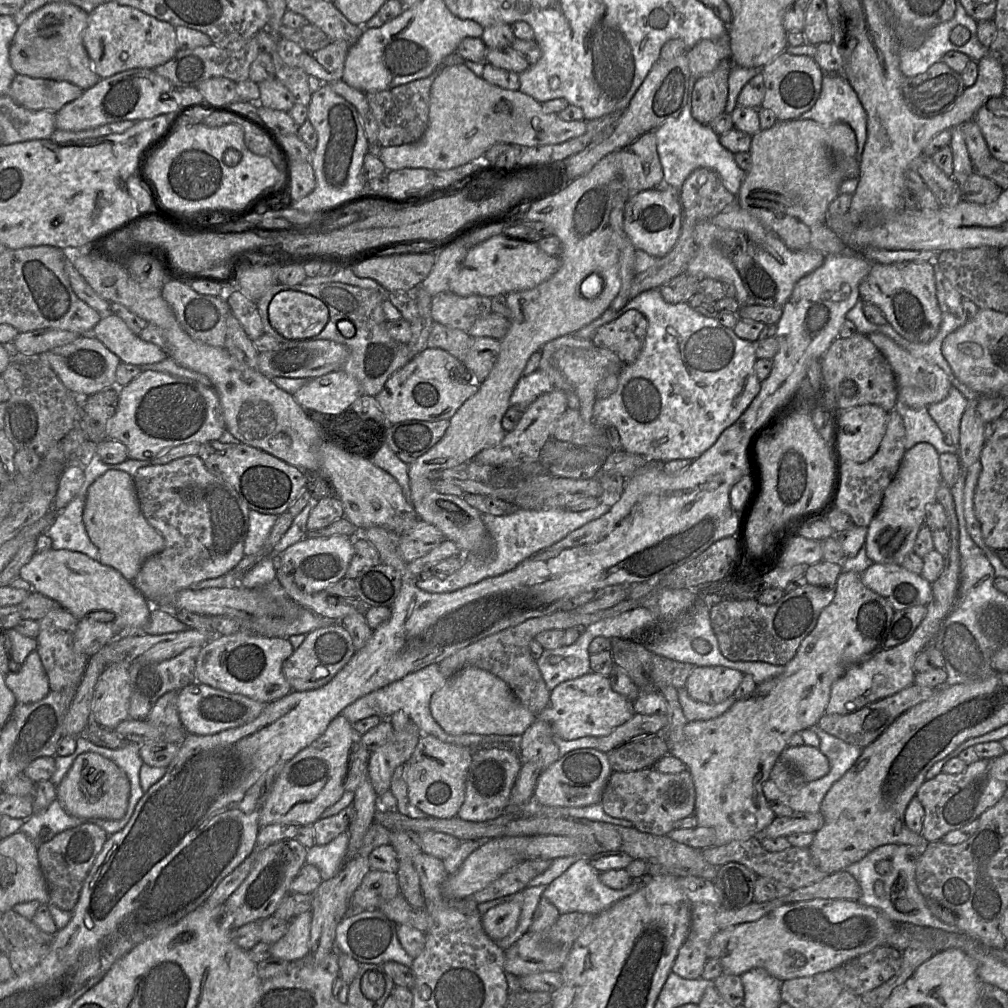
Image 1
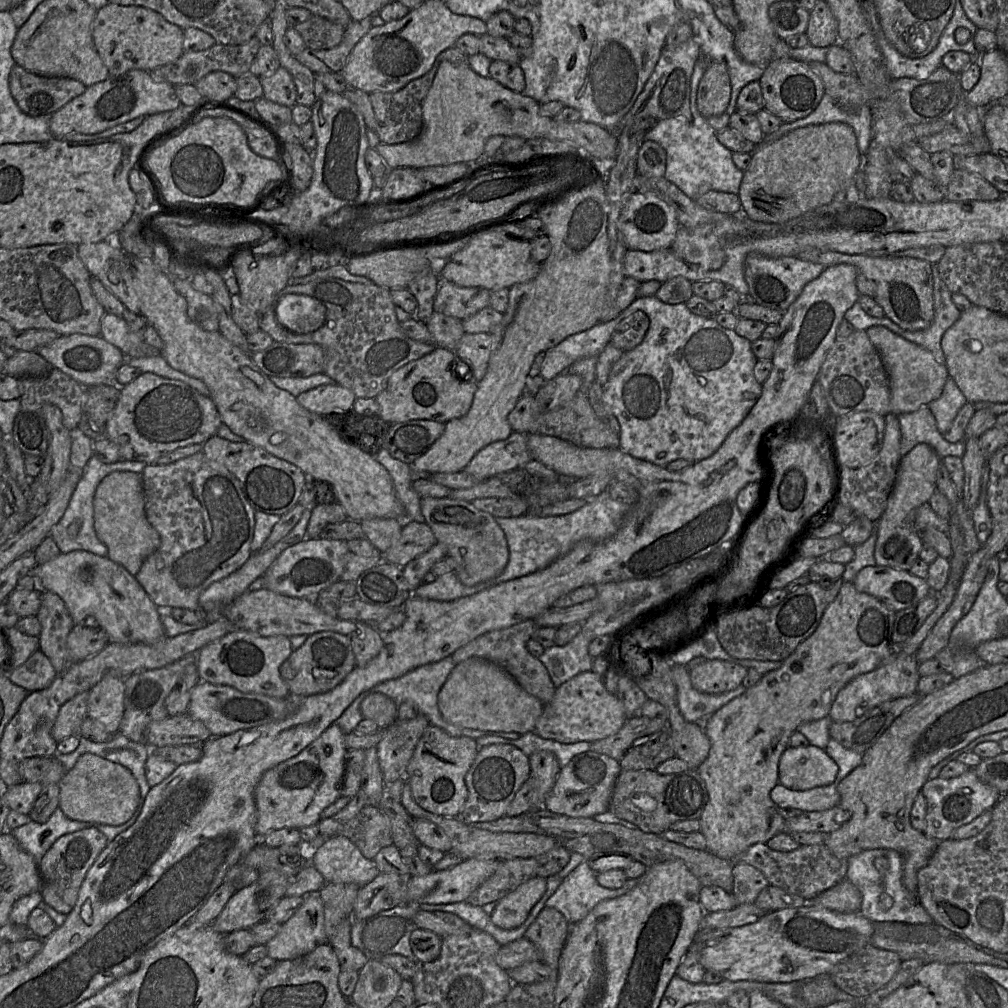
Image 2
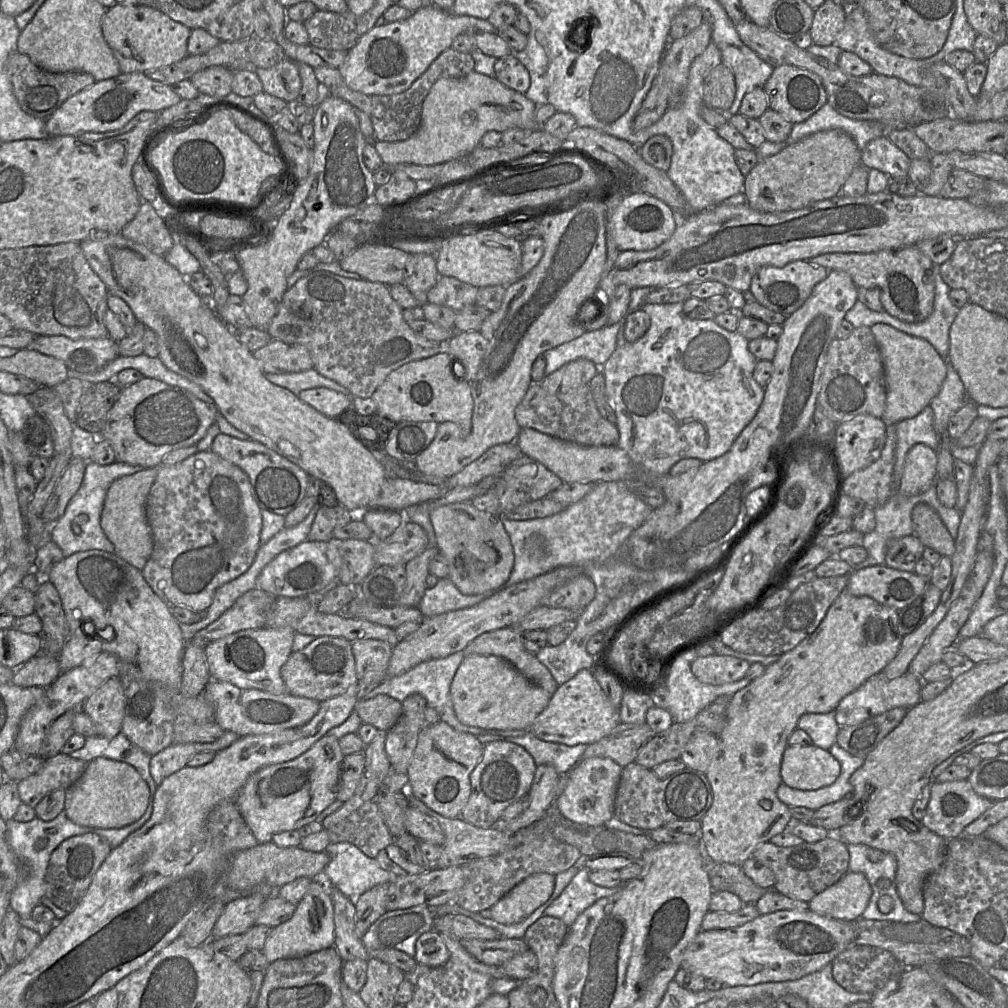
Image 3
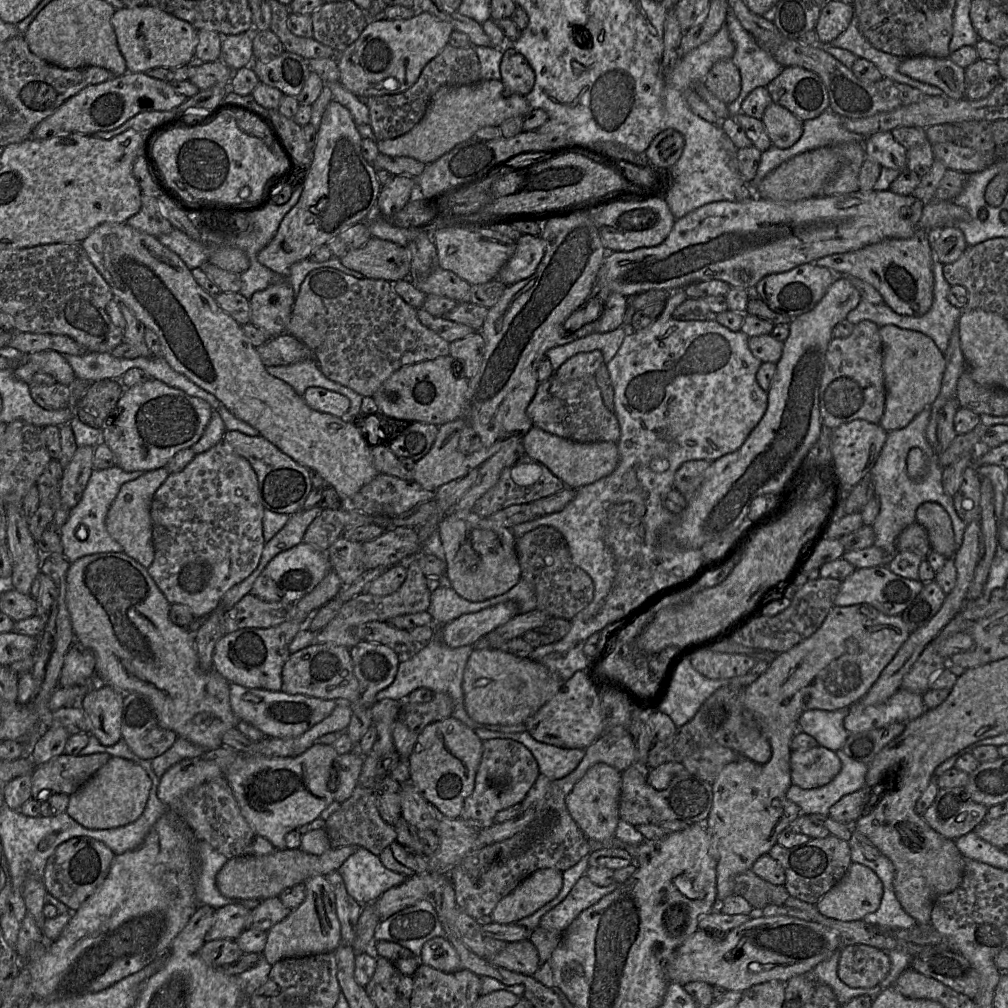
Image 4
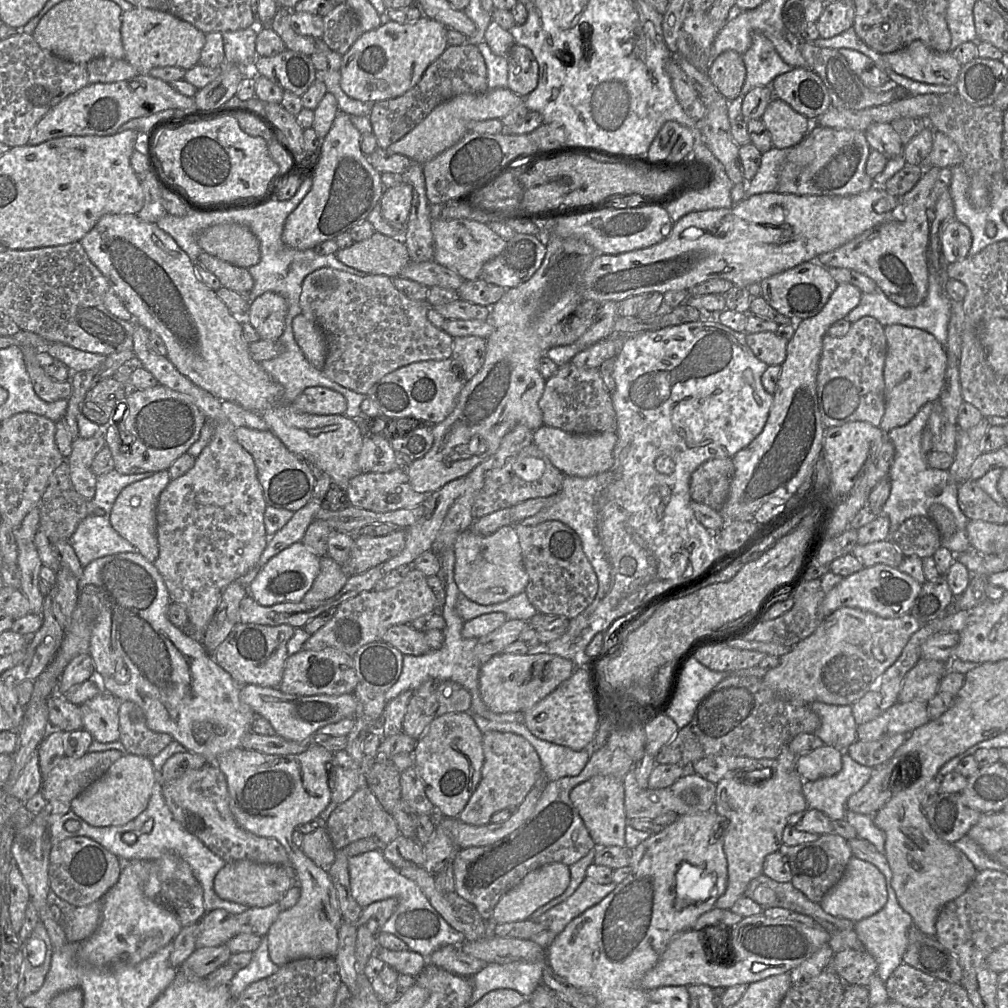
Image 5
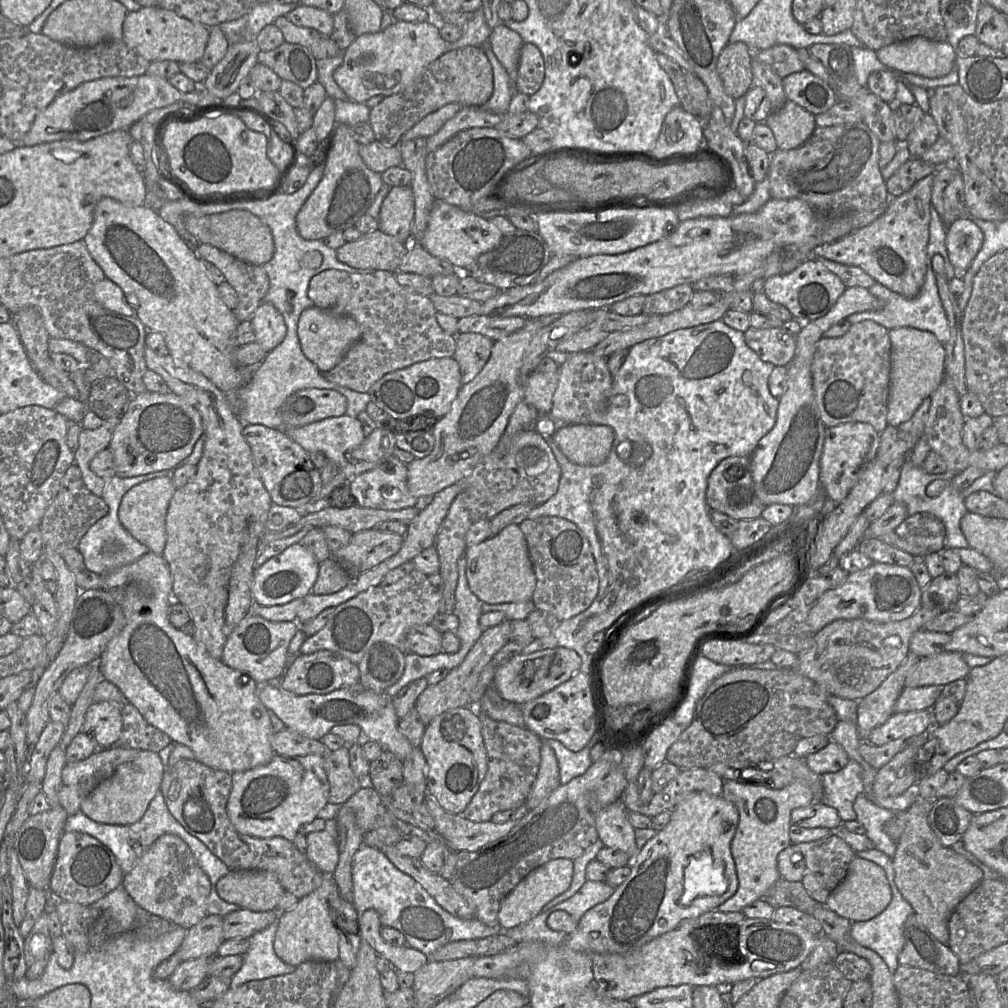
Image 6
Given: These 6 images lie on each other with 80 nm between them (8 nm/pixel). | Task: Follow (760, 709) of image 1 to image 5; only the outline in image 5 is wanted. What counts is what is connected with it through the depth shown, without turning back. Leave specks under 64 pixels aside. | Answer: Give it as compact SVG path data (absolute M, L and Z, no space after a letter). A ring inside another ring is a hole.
M851 607L835 610L822 621L807 638L780 657L779 664L766 672L763 682L781 697L793 704L809 705L822 702L831 705L852 705L866 694L881 675L898 659L910 637L921 624L911 614L899 618L882 618L876 614ZM789 745L782 748L776 758L777 766L768 779L750 781L743 776L727 776L716 784L714 811L727 819L723 836L723 850L727 858L727 887L718 897L715 906L730 909L746 891L749 882L763 874L763 863L767 855L778 851L788 818L808 809L802 792L804 780L796 769L797 756Z

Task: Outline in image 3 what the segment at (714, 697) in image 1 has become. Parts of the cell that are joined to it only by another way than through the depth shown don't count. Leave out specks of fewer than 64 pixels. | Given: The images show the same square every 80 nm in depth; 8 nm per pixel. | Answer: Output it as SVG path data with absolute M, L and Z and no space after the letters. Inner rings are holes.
M713 654L697 657L691 664L691 671L701 683L719 686L743 679L750 665L733 656Z

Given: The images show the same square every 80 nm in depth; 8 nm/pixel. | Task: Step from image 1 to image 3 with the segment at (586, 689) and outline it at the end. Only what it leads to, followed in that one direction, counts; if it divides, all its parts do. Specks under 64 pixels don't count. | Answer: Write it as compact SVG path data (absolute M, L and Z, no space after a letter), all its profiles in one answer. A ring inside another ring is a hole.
M581 669L571 679L558 685L547 706L532 722L529 730L539 739L566 745L591 744L611 732L621 722L618 708L614 707L595 679L592 669Z

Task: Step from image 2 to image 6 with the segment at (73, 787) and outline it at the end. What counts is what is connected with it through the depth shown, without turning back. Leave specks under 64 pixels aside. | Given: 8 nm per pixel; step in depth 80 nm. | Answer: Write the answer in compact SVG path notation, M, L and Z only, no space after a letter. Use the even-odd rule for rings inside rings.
M139 751L133 760L119 765L110 778L100 783L82 801L80 812L102 824L130 825L139 821L160 791L165 769L157 752Z

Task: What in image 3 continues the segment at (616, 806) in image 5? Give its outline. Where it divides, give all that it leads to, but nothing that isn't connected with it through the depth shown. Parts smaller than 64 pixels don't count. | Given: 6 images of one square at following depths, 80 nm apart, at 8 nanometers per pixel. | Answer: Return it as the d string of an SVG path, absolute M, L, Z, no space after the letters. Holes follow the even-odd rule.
M589 757L578 761L568 772L567 783L555 799L555 806L566 818L588 825L604 825L614 815L614 803L622 768L607 757Z

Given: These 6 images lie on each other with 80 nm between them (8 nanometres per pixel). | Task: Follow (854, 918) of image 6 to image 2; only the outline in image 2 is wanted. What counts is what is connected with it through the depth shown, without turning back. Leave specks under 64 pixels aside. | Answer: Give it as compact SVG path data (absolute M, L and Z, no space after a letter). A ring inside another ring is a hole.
M846 878L808 901L810 904L840 913L859 912L861 902L860 891Z

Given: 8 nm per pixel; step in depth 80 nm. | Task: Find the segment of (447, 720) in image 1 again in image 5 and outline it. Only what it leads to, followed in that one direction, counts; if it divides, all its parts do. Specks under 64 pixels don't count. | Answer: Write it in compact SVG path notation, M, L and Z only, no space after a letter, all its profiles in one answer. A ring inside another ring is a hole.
M502 652L481 665L479 691L488 708L496 713L525 711L551 693L575 671L574 663L551 654L515 655Z

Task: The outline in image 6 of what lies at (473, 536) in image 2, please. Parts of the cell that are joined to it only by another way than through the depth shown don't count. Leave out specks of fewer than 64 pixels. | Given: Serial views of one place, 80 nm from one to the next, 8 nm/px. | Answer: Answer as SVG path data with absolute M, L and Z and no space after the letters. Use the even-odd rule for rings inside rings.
M510 524L497 535L467 547L464 558L469 588L481 602L496 605L531 601L536 587L536 576L526 539L519 525Z

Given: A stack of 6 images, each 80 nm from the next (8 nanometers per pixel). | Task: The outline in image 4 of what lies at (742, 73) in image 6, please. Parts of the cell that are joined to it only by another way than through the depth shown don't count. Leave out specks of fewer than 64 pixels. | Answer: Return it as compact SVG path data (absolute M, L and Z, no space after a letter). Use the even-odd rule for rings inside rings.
M729 58L716 62L705 76L705 87L726 105L734 102L741 91L739 69Z

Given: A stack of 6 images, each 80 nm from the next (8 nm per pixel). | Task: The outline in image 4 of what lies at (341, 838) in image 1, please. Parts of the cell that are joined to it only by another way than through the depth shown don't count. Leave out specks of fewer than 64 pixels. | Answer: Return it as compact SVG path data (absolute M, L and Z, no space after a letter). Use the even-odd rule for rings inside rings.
M357 847L338 868L349 895L361 905L376 901L386 890L403 883L407 876L387 869L375 855Z

